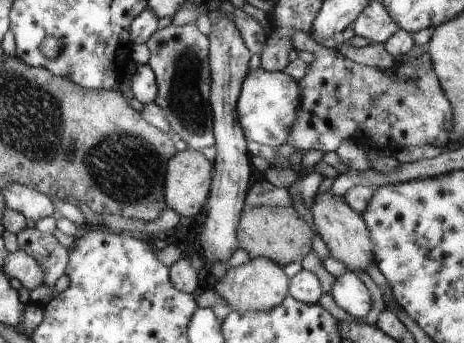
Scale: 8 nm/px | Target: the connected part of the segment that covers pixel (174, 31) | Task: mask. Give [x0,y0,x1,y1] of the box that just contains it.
[146,23,215,150]

